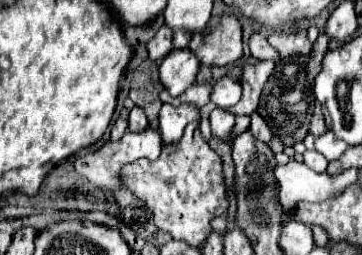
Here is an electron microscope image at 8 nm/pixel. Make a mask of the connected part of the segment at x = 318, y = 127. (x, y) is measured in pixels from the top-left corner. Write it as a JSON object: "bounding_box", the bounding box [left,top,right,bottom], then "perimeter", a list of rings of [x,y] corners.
{"bounding_box":[311,103,325,137],"perimeter":[[[317,103],[315,105],[315,113],[313,113],[313,119],[311,119],[311,133],[315,137],[321,137],[325,133],[325,121],[323,121],[323,115],[321,115],[321,105]]]}

